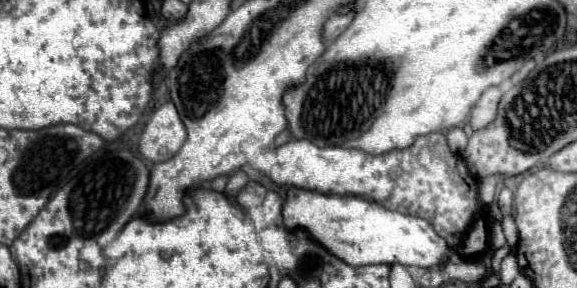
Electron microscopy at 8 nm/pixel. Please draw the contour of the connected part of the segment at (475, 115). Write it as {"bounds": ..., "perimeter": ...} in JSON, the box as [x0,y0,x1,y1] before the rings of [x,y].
{"bounds":[469,88,501,130],"perimeter":[[[489,88],[489,90],[481,96],[481,100],[479,100],[479,104],[473,108],[471,120],[469,120],[469,124],[473,126],[473,130],[481,130],[481,128],[485,128],[485,126],[489,126],[489,124],[493,122],[493,116],[495,116],[495,112],[497,112],[497,102],[499,102],[499,98],[501,98],[501,92],[499,92],[497,88]]]}

